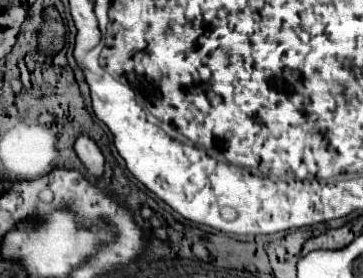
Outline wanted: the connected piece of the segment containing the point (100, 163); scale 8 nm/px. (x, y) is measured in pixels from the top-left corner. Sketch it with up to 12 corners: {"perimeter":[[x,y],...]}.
{"perimeter":[[88,133],[76,137],[74,149],[90,175],[102,175],[104,155]]}

